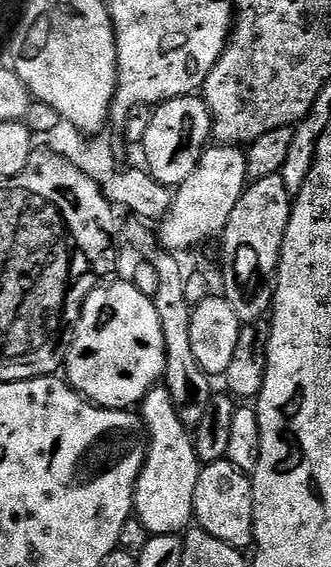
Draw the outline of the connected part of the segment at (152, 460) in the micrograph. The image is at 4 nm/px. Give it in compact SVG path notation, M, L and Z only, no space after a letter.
M159 385L148 392L140 404L140 418L149 439L146 463L138 474L138 488L134 491L136 518L150 535L177 535L185 532L194 519L196 481L200 470L198 455L186 432L187 424L174 407L165 386Z

